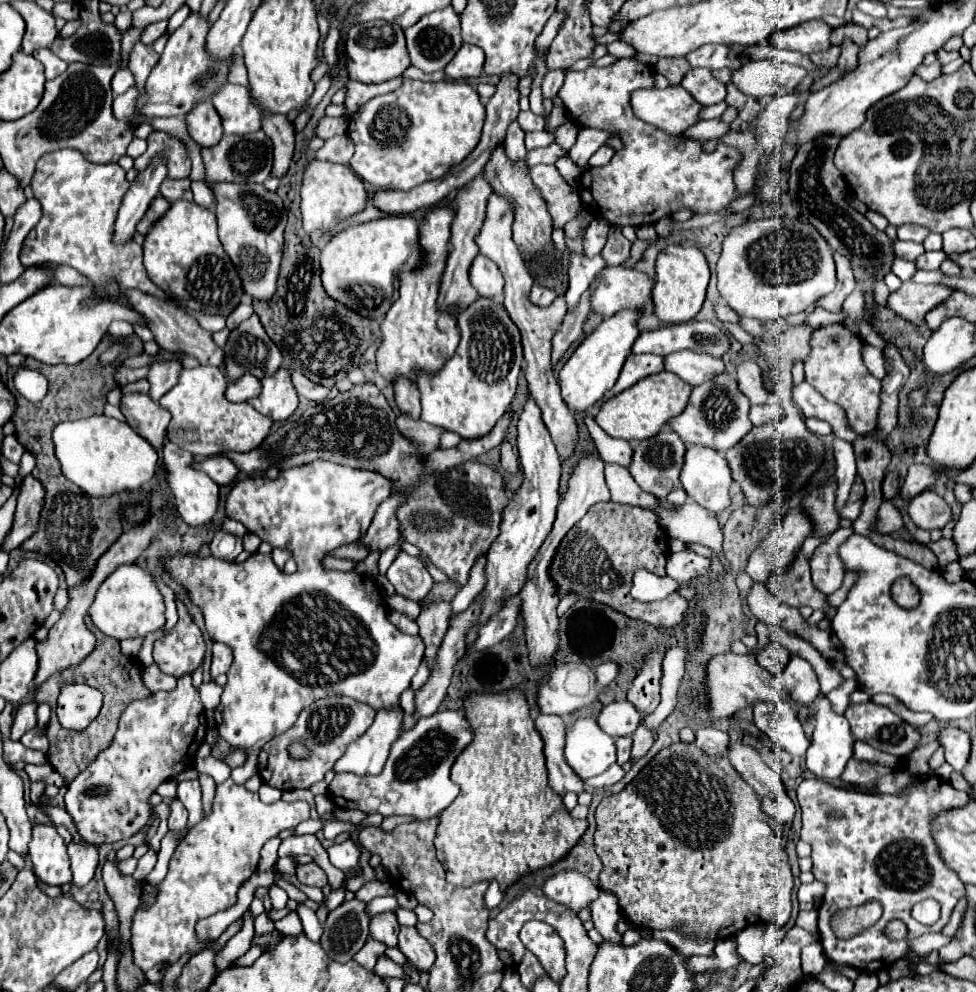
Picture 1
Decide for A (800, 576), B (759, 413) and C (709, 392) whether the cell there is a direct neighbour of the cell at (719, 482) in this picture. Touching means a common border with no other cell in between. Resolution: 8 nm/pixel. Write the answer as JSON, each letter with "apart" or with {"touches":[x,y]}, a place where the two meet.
{"A":"apart","B":"apart","C":{"touches":[705,446]}}

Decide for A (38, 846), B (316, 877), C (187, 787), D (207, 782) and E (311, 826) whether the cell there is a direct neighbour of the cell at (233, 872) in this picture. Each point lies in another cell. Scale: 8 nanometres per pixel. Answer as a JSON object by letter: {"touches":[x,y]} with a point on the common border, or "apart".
{"A":"apart","B":"apart","C":{"touches":[197,823]},"D":{"touches":[212,802]},"E":{"touches":[300,822]}}

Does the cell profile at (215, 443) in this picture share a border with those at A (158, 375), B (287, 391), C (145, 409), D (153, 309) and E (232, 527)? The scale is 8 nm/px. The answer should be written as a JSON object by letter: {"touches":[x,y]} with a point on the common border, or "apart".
{"A":{"touches":[172,386]},"B":{"touches":[260,412]},"C":{"touches":[170,418]},"D":{"touches":[212,365]},"E":"apart"}

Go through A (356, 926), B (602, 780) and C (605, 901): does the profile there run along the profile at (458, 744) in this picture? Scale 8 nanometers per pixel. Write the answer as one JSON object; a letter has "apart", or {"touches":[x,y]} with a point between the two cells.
{"A":"apart","B":"apart","C":"apart"}

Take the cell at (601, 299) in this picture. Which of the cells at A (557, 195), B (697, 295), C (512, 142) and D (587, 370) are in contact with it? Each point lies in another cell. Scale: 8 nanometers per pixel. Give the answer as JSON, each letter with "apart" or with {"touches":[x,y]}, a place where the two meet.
{"A":"apart","B":{"touches":[651,295]},"C":"apart","D":{"touches":[622,310]}}

